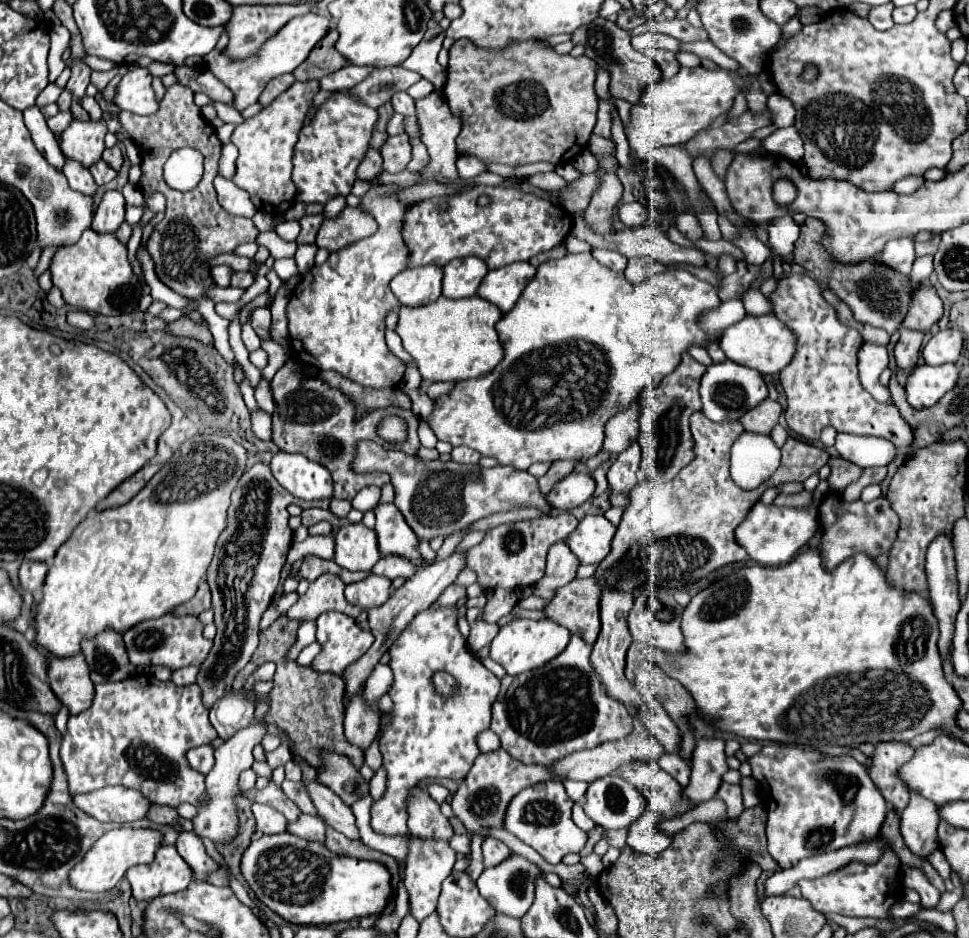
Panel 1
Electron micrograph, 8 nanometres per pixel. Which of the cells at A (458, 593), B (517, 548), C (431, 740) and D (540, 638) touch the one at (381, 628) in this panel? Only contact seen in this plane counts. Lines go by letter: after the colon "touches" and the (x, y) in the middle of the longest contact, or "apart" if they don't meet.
A: touches (443, 591)
B: touches (465, 558)
C: touches (408, 624)
D: apart

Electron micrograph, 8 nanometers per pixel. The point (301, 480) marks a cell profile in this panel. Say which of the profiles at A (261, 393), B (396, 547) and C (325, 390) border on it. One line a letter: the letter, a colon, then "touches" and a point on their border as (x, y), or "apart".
A: apart
B: apart
C: touches (314, 461)

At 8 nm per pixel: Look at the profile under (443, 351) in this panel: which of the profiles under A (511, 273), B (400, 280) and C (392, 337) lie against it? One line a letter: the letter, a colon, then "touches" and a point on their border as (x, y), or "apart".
A: touches (490, 302)
B: touches (421, 306)
C: touches (403, 347)

